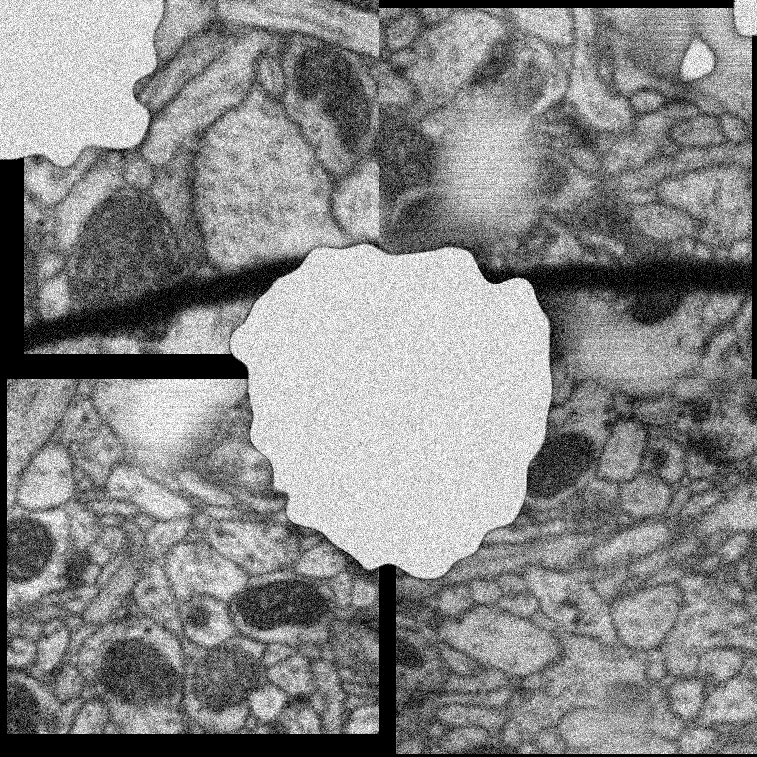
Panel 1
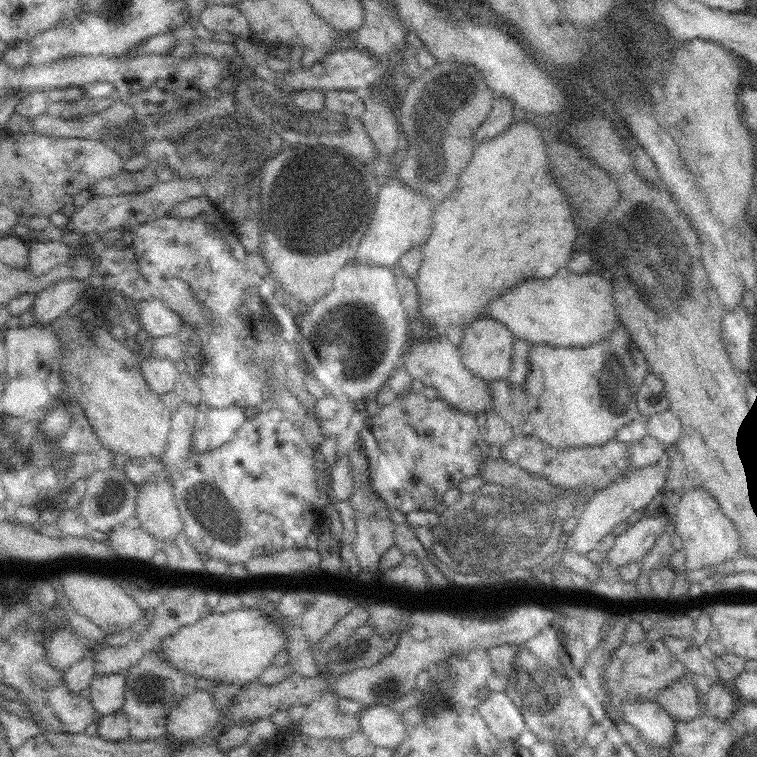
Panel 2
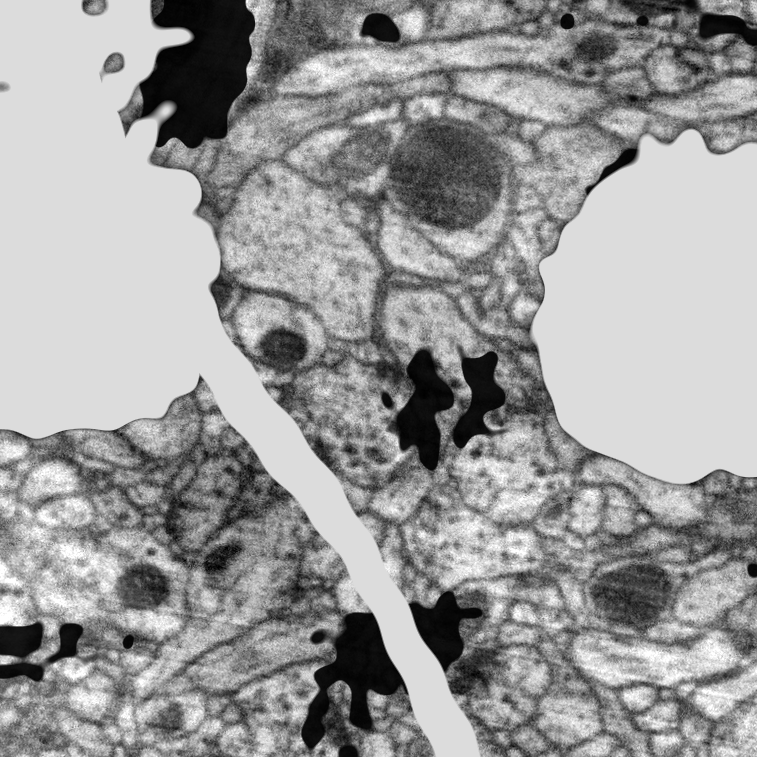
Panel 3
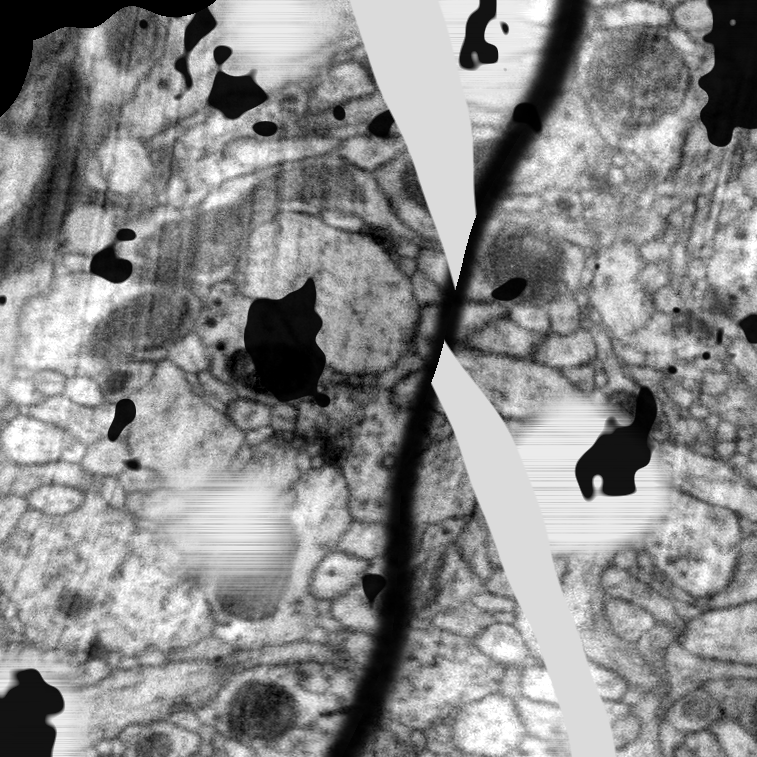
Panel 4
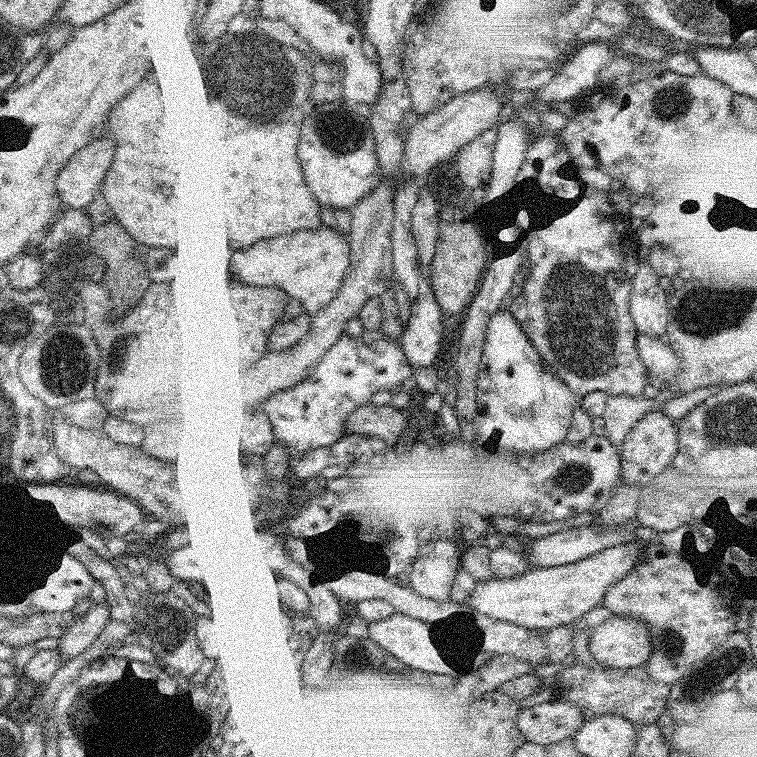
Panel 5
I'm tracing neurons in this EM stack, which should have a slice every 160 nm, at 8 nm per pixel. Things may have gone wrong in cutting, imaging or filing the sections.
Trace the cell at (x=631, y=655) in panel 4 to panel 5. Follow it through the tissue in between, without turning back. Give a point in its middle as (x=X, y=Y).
(x=662, y=512)

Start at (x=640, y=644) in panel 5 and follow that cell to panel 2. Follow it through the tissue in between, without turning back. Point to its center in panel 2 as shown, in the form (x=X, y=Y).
(x=92, y=593)

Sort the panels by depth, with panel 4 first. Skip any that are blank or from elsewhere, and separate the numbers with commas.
4, 3, 2, 1, 5

